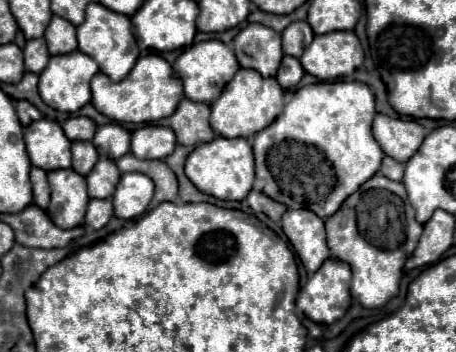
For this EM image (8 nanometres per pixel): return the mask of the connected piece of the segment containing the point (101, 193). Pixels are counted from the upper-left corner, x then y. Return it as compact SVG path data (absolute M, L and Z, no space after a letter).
M99 159L97 165L91 169L87 175L87 185L89 185L89 197L97 199L109 199L117 187L117 181L121 177L121 171L117 169L115 161L109 159Z

